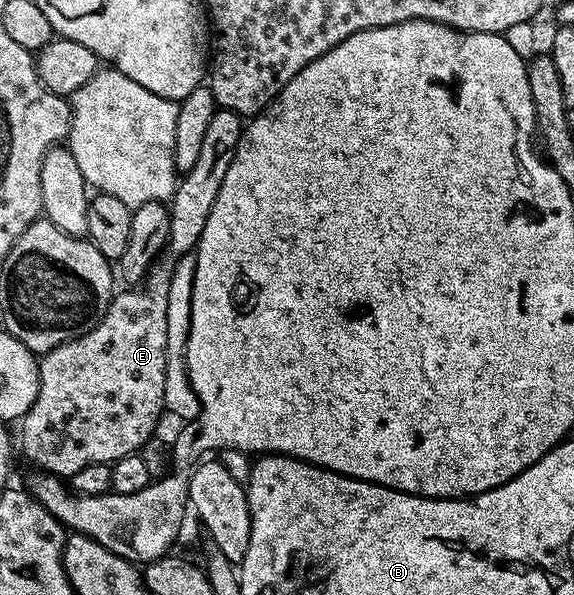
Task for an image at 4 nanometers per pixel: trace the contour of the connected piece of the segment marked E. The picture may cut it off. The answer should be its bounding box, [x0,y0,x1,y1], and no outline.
[21,109,244,477]

